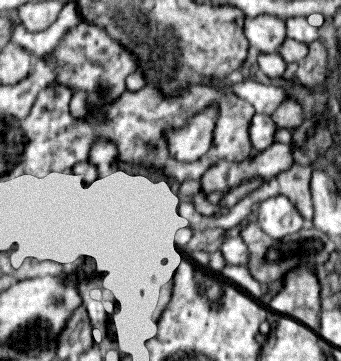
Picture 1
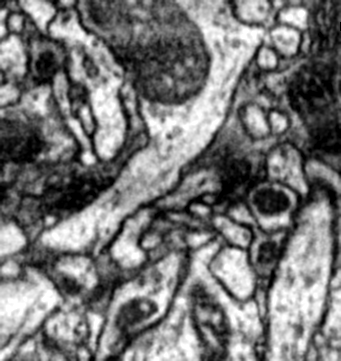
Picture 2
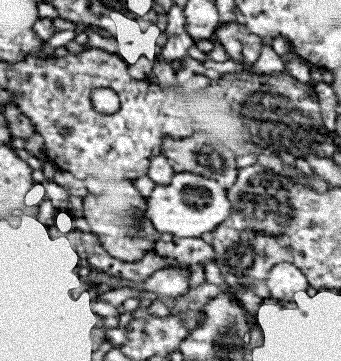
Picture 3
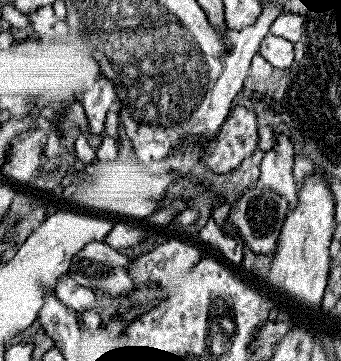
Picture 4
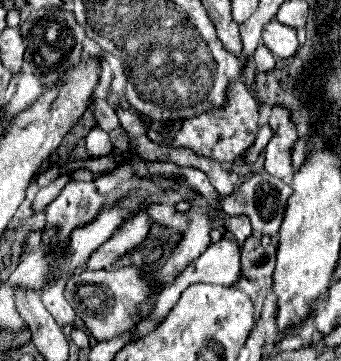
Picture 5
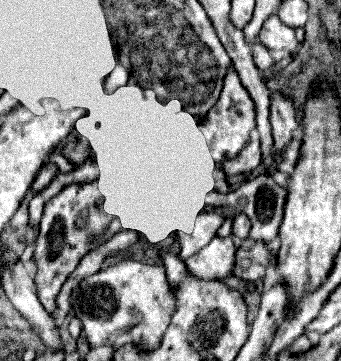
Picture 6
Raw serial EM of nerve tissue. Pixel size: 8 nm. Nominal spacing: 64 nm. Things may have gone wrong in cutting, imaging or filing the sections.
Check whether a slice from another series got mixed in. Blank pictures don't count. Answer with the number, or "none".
3

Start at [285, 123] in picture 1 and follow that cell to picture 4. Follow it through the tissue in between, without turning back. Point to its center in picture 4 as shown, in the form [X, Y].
[267, 137]

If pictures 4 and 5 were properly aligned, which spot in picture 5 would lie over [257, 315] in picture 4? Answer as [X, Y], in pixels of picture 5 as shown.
[246, 342]

